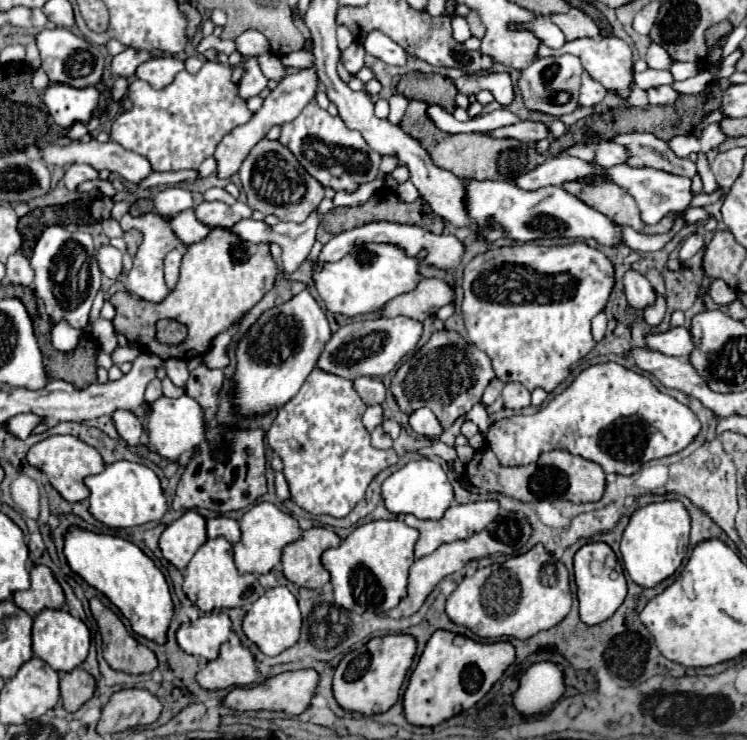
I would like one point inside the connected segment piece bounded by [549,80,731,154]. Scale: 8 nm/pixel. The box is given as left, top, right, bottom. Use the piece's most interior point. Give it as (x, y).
(680, 118)

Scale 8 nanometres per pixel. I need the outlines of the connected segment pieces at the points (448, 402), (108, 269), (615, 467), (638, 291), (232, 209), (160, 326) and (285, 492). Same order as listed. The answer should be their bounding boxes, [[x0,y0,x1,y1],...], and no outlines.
[[391,330,495,428],[97,246,123,280],[485,362,701,474],[623,270,655,310],[193,202,253,228],[157,320,187,344],[275,472,291,500]]

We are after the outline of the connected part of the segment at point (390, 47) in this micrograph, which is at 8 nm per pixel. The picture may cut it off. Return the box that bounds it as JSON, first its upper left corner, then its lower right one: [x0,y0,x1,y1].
[363,32,407,66]

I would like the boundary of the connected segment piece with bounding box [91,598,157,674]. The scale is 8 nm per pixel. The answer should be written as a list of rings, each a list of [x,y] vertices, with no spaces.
[[[99,598],[91,600],[91,614],[97,620],[103,638],[103,658],[113,670],[125,674],[147,674],[157,668],[155,654],[125,632],[125,624],[119,616],[103,606]]]

